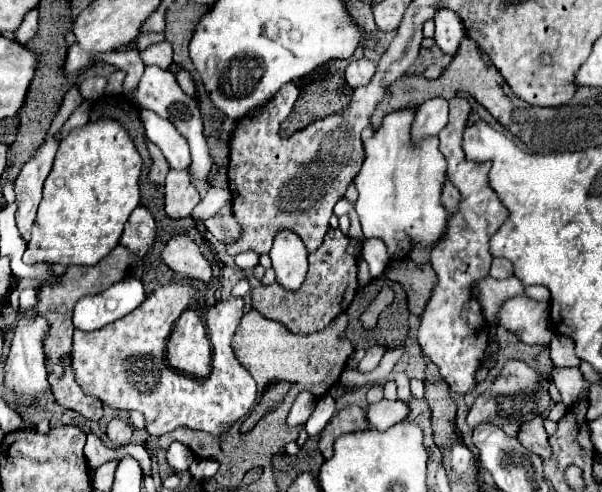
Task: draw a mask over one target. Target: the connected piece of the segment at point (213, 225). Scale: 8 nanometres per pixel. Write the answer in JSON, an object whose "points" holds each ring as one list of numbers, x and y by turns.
{"points":[[231,200,227,204,227,208,223,208,221,212,217,212,215,216,205,220,205,228,209,234,213,234,225,246,233,244,233,240,237,240,237,236,241,236,241,226,237,224,237,220,233,216]]}

